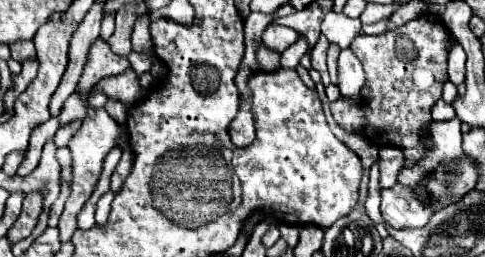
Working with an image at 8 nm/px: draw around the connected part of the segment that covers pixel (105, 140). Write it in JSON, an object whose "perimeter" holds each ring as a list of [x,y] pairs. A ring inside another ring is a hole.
{"perimeter":[[[88,109],[88,115],[84,117],[84,123],[82,127],[78,129],[78,133],[70,139],[68,143],[68,149],[72,151],[72,195],[68,197],[66,201],[66,207],[64,207],[64,213],[60,215],[60,223],[58,223],[58,229],[60,229],[60,241],[70,241],[74,231],[78,229],[78,223],[76,223],[76,215],[80,213],[80,209],[84,207],[84,203],[90,199],[98,179],[100,179],[100,173],[102,173],[102,163],[108,155],[108,151],[118,143],[118,139],[122,137],[122,129],[120,125],[104,111],[104,109]]]}

